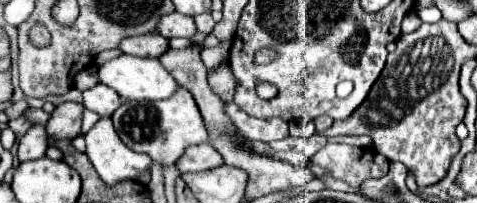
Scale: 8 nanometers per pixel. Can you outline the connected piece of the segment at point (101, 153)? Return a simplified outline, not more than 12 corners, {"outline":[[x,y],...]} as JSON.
{"outline":[[109,117],[85,135],[87,157],[105,185],[137,181],[151,167]]}

